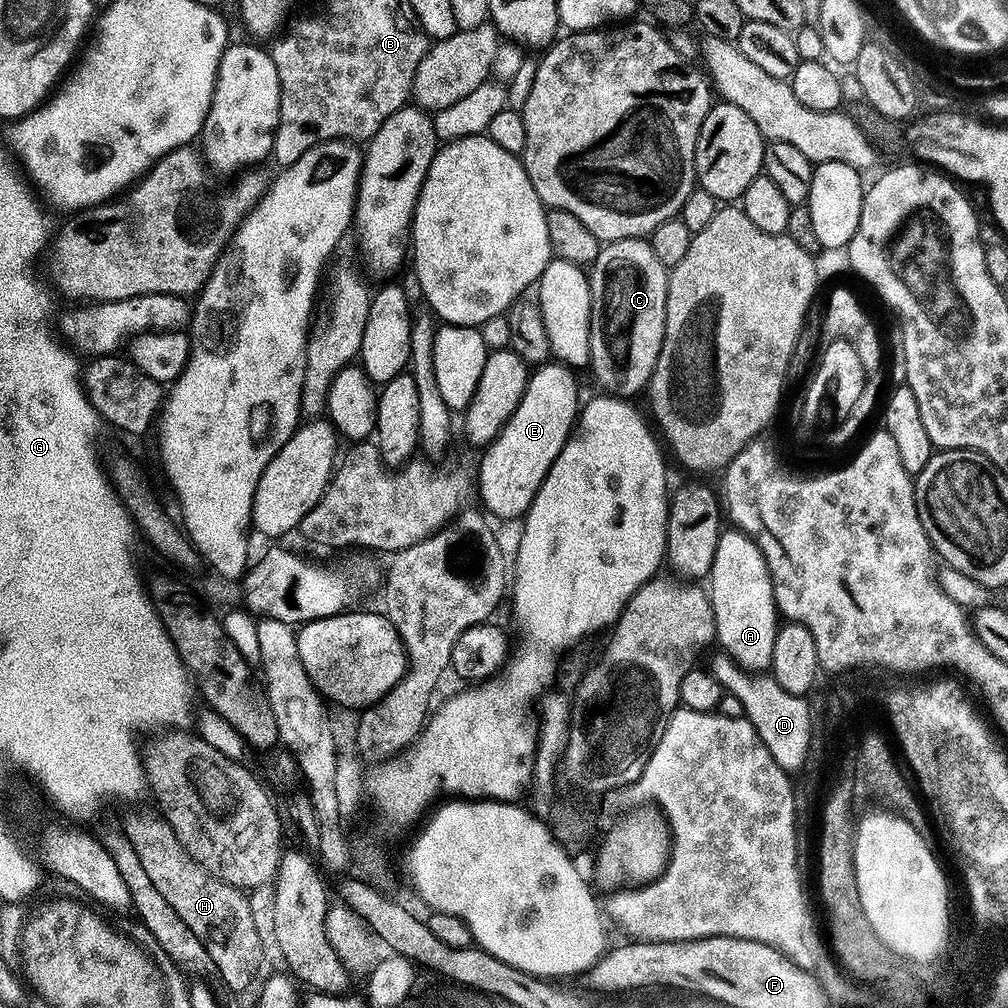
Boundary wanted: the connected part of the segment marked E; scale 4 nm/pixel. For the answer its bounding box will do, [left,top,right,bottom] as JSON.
[480,362,581,520]

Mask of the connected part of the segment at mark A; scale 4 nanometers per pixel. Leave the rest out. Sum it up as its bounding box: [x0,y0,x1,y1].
[710,530,778,673]

